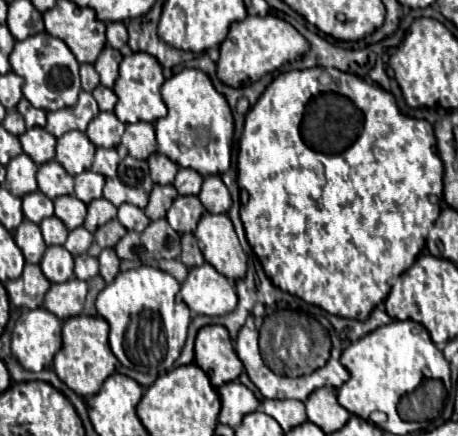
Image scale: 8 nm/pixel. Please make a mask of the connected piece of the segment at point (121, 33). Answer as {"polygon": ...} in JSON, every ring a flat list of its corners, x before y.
{"polygon":[[109,22,107,24,107,44,113,48,121,48,127,44,127,28,123,22]]}

